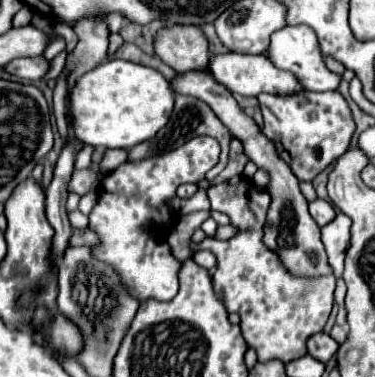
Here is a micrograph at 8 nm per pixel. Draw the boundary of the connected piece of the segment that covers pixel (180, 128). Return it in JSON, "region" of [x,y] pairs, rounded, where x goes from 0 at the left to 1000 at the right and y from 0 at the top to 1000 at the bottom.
{"region":[[[469,255],[464,297],[459,297],[453,324],[443,329],[443,340],[432,340],[405,371],[389,371],[389,377],[379,377],[379,382],[368,382],[368,387],[352,387],[341,424],[379,424],[379,419],[411,414],[411,408],[437,408],[437,403],[453,398],[453,387],[469,387],[469,382],[480,382],[480,377],[491,377],[491,371],[507,371],[507,366],[523,366],[523,361],[565,361],[565,366],[581,371],[581,382],[587,382],[587,393],[592,393],[581,435],[549,462],[549,472],[565,477],[571,467],[581,467],[581,462],[597,451],[597,440],[603,440],[603,430],[608,430],[613,350],[603,350],[603,334],[571,308],[571,297],[565,297],[549,276],[539,276],[533,265],[517,265],[512,255]]]}

